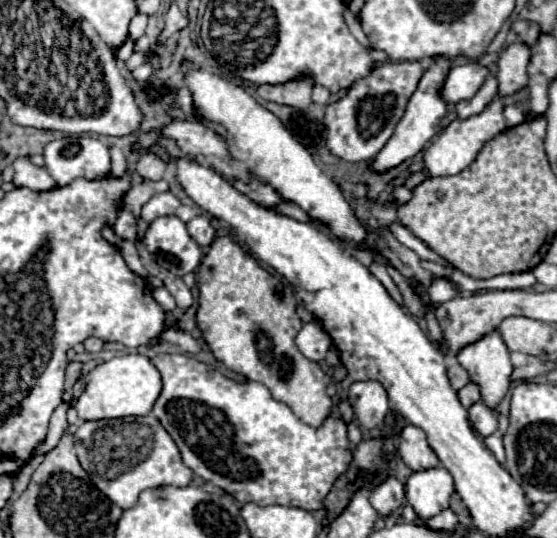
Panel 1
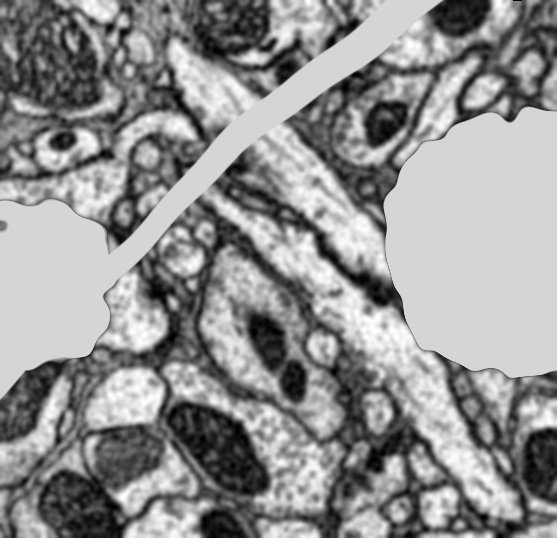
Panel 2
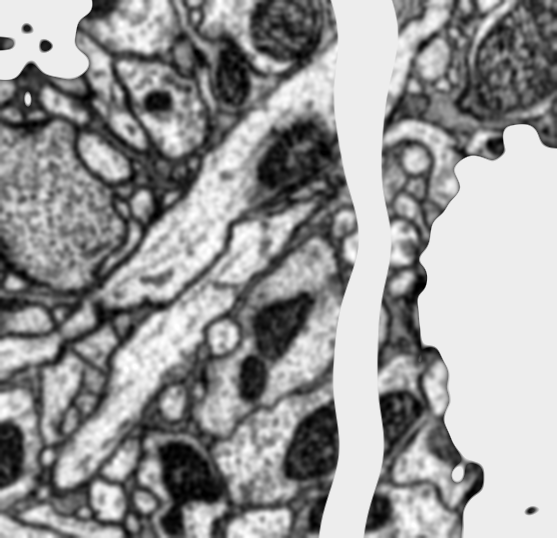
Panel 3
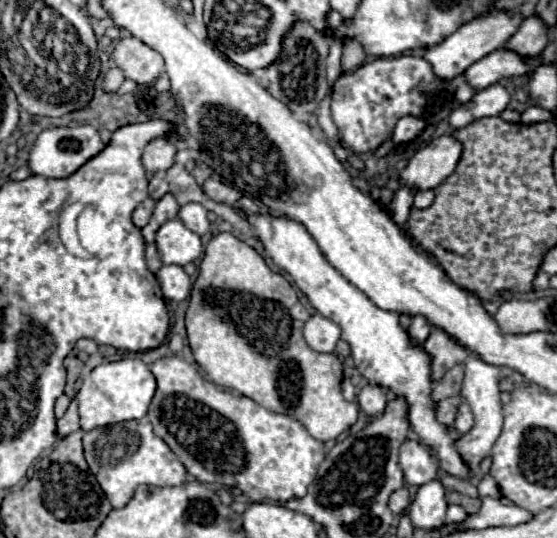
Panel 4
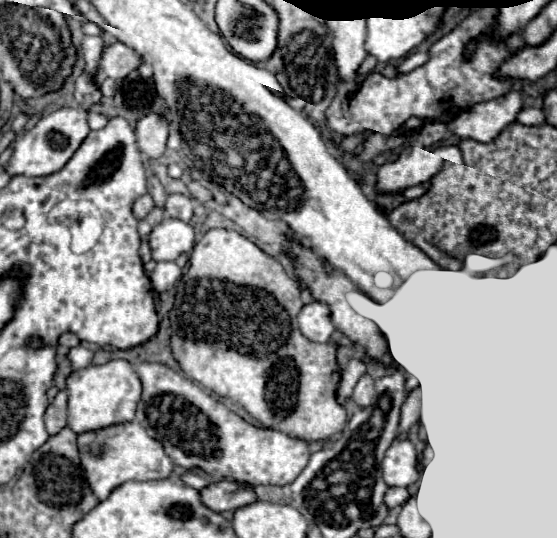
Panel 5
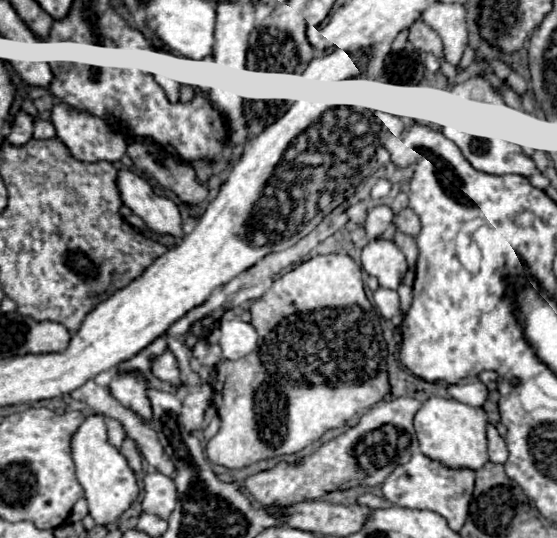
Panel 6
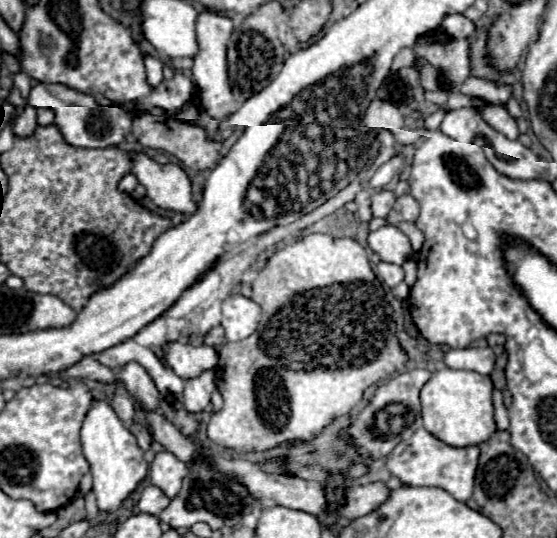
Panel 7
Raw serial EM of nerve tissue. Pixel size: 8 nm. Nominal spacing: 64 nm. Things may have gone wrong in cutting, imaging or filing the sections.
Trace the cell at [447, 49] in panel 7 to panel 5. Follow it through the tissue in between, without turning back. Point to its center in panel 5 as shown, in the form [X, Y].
[92, 46]

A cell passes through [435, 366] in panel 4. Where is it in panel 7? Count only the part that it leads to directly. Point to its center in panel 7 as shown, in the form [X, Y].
[140, 387]

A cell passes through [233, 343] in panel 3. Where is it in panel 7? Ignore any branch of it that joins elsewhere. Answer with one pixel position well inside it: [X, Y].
[240, 316]

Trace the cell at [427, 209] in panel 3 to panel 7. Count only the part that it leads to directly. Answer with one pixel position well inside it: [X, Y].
[408, 206]

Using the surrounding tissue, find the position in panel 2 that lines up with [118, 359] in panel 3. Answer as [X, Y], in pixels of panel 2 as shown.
[435, 367]

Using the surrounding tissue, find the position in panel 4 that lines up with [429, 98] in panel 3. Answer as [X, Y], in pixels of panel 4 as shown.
[147, 99]

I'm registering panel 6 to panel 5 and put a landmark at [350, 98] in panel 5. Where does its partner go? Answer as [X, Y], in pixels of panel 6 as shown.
[223, 123]

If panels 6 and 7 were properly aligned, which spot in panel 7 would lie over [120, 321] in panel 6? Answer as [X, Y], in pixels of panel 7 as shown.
[123, 301]

